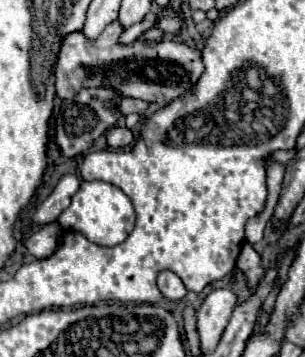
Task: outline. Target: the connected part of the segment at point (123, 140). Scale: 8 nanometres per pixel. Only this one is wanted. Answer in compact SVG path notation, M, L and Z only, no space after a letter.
M112 127L110 131L106 131L106 139L108 139L108 145L114 149L130 147L134 143L134 135L126 127Z

